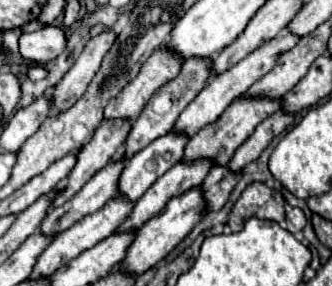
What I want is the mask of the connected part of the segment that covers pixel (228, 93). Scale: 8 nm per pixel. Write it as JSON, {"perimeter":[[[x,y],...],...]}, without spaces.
{"perimeter":[[[285,31],[283,35],[271,39],[269,43],[261,45],[259,49],[255,49],[253,53],[249,53],[245,59],[241,59],[239,63],[235,63],[231,69],[227,69],[225,73],[219,73],[211,79],[211,83],[207,83],[207,87],[187,105],[187,109],[181,113],[181,117],[177,119],[175,127],[183,127],[183,131],[187,131],[187,135],[195,135],[195,131],[203,129],[207,123],[213,123],[219,117],[219,111],[223,111],[223,107],[227,107],[227,103],[231,103],[233,99],[237,99],[239,95],[243,95],[255,81],[259,81],[263,75],[267,75],[281,53],[293,49],[297,45],[299,37],[291,31]]]}

